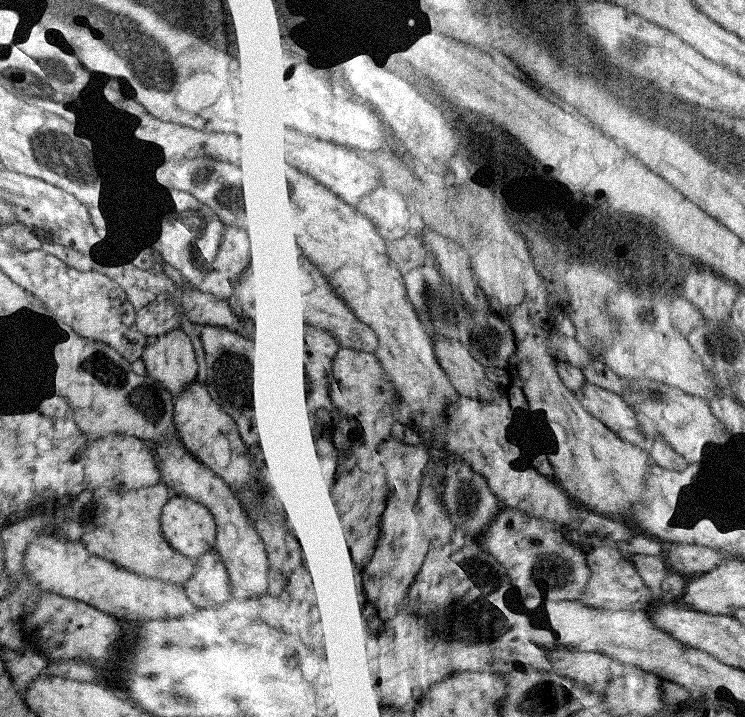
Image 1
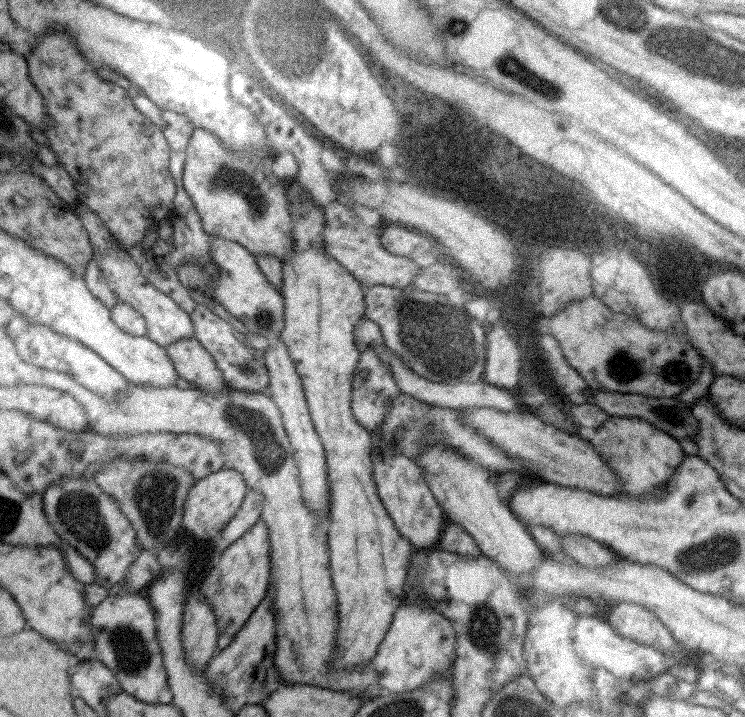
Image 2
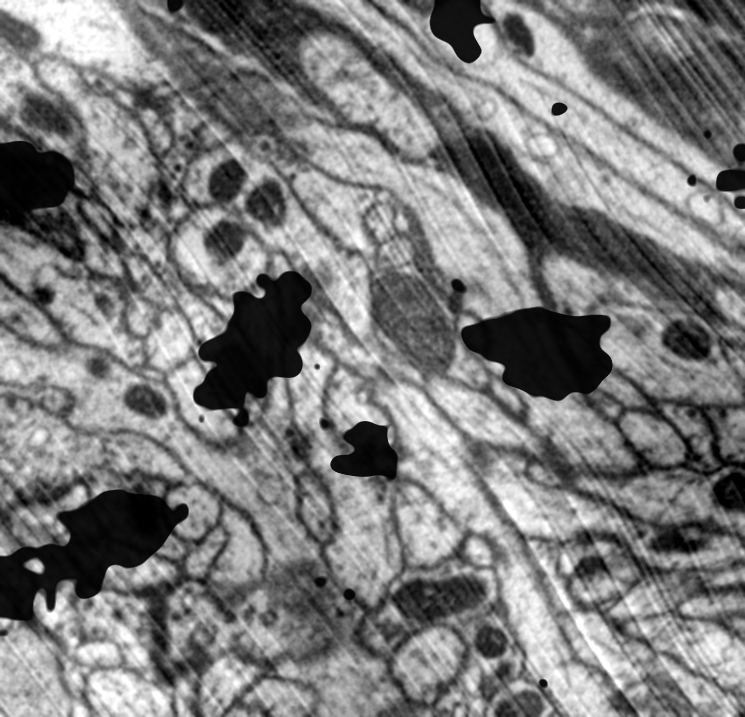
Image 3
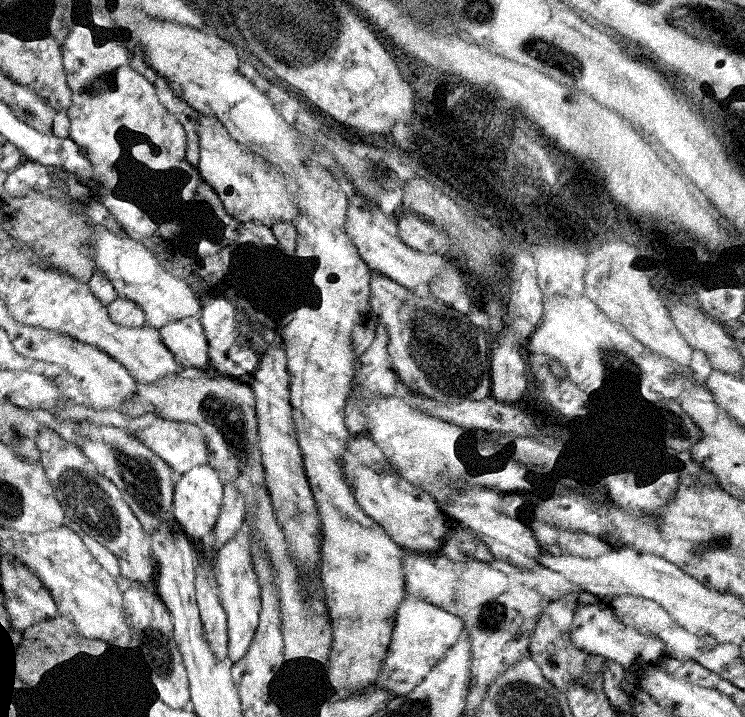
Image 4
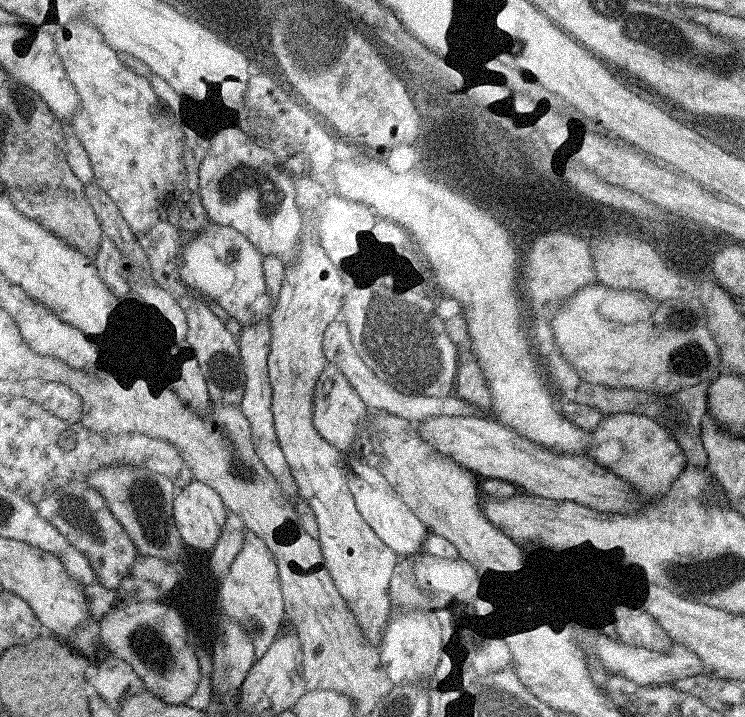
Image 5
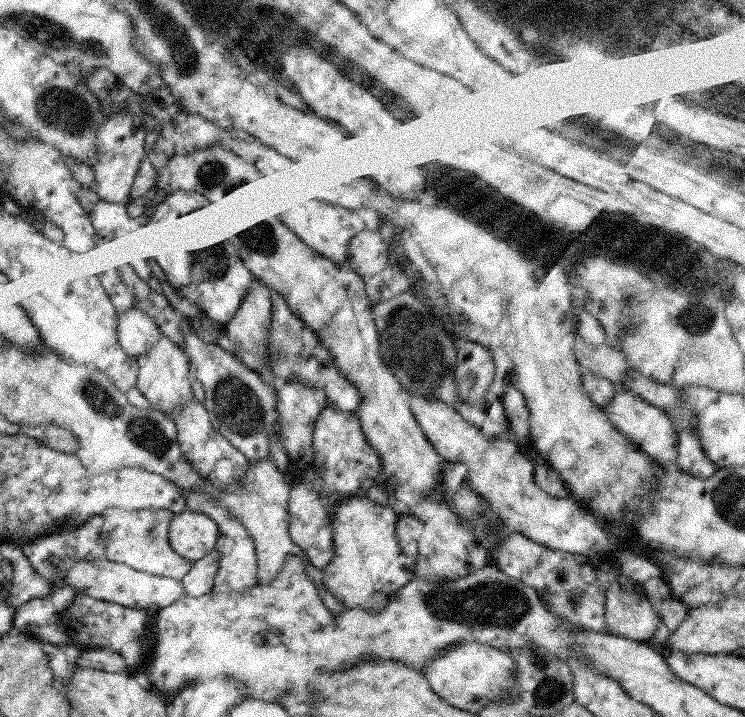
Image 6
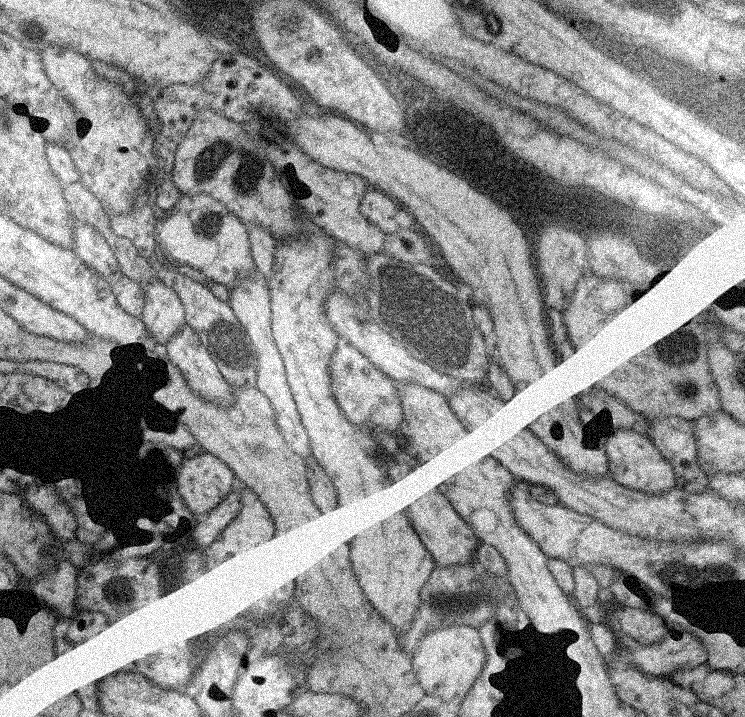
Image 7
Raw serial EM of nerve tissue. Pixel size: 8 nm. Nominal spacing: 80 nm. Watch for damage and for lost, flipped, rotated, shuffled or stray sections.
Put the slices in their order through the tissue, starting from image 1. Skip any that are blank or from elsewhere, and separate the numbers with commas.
1, 6, 3, 7, 5, 2, 4

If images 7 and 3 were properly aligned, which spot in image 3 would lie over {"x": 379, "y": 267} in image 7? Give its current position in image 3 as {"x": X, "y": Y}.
{"x": 377, "y": 273}

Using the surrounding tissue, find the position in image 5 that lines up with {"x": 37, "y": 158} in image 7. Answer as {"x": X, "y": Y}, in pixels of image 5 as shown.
{"x": 55, "y": 149}

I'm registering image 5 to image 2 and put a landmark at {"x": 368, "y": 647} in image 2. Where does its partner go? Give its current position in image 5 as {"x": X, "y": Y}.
{"x": 373, "y": 644}

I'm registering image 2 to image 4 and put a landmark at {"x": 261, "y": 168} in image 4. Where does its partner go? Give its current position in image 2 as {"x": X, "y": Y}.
{"x": 245, "y": 187}

